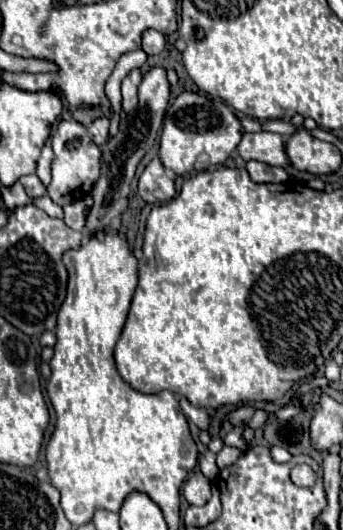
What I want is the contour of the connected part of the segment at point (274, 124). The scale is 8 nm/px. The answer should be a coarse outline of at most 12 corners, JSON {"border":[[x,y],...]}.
{"border":[[269,120],[263,130],[288,138],[300,127],[282,120]]}

